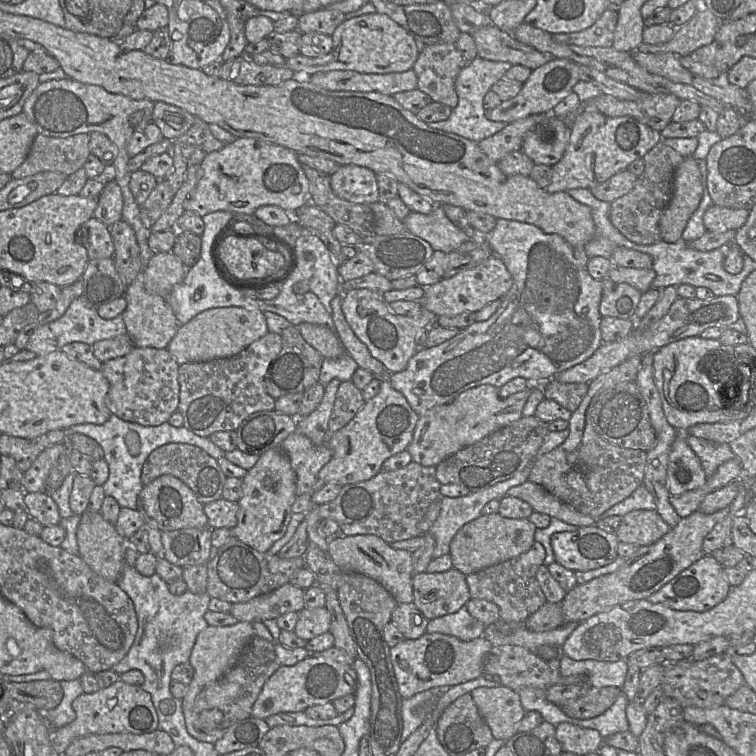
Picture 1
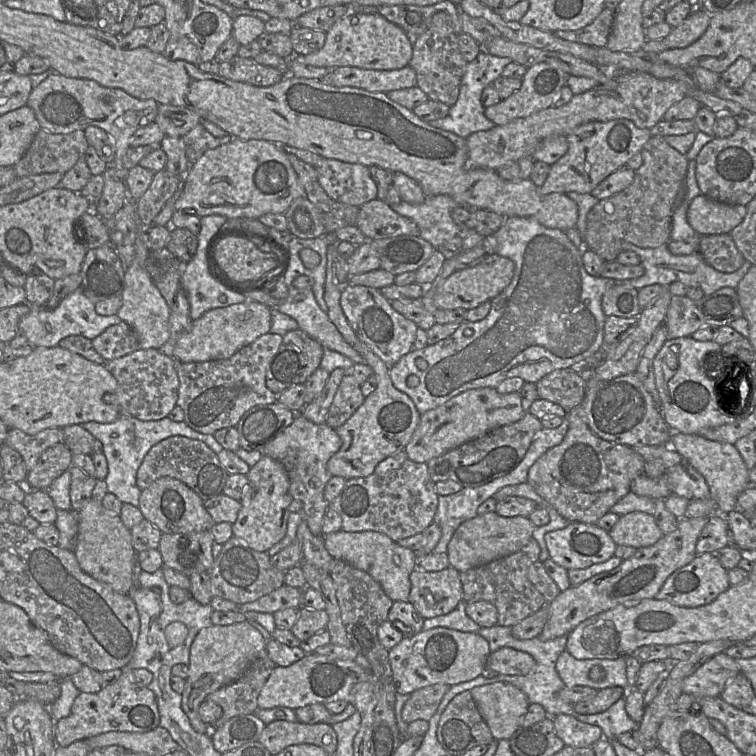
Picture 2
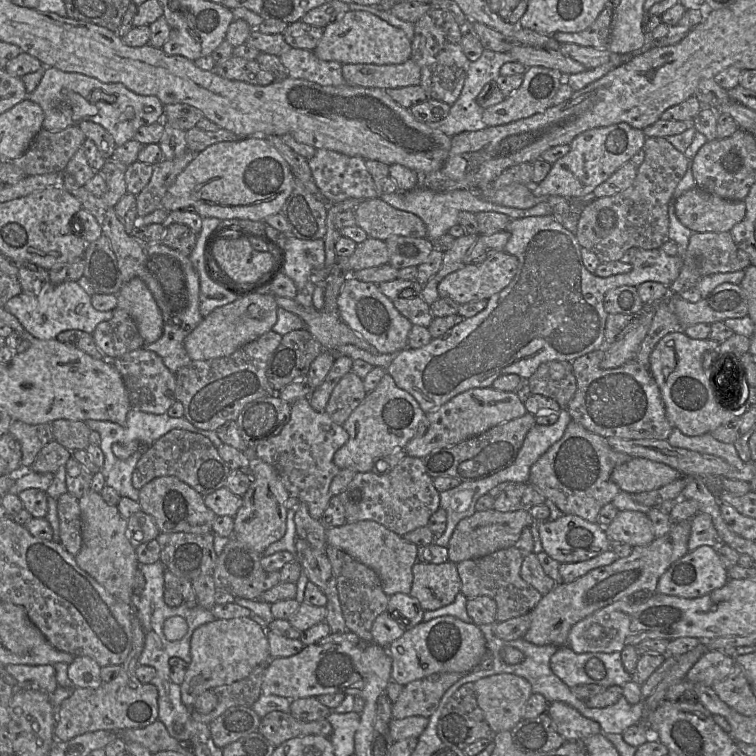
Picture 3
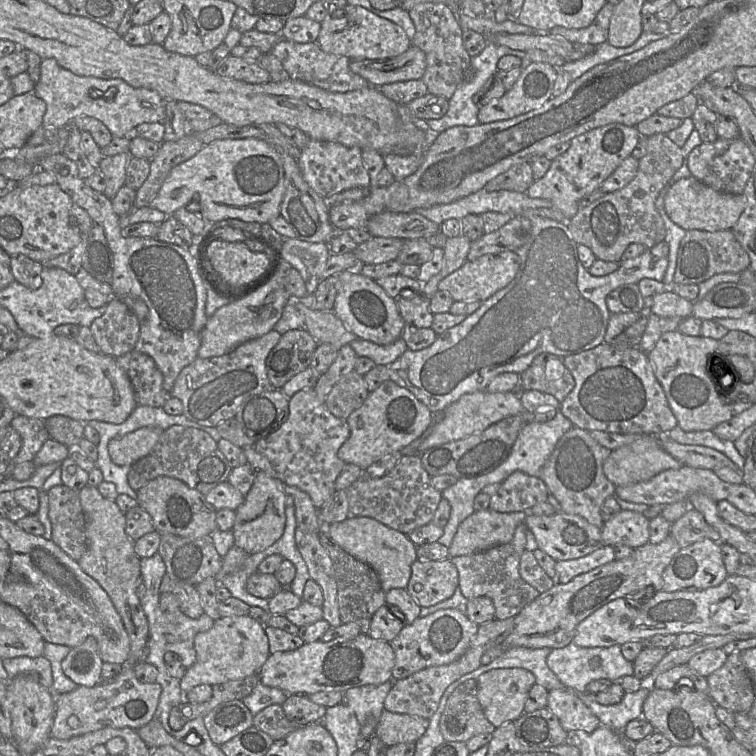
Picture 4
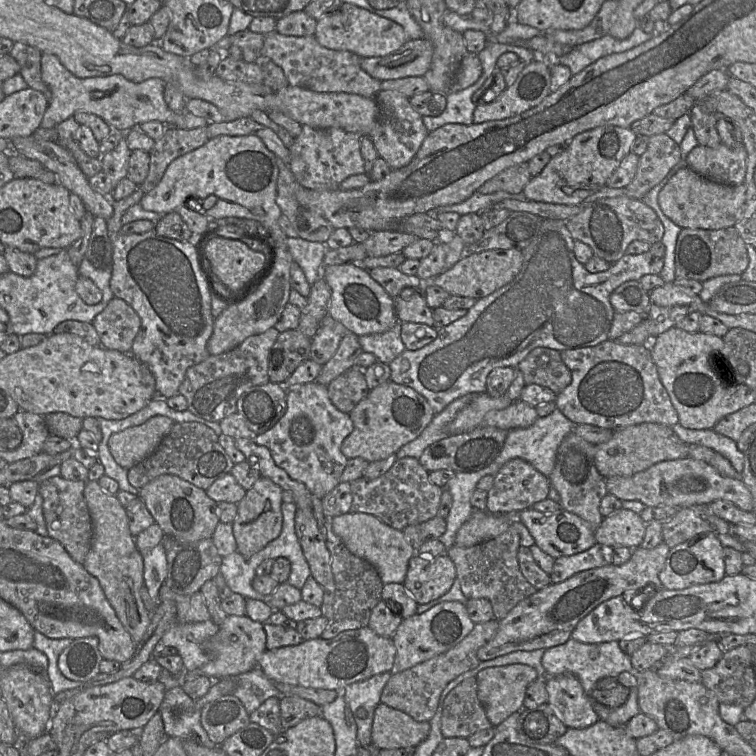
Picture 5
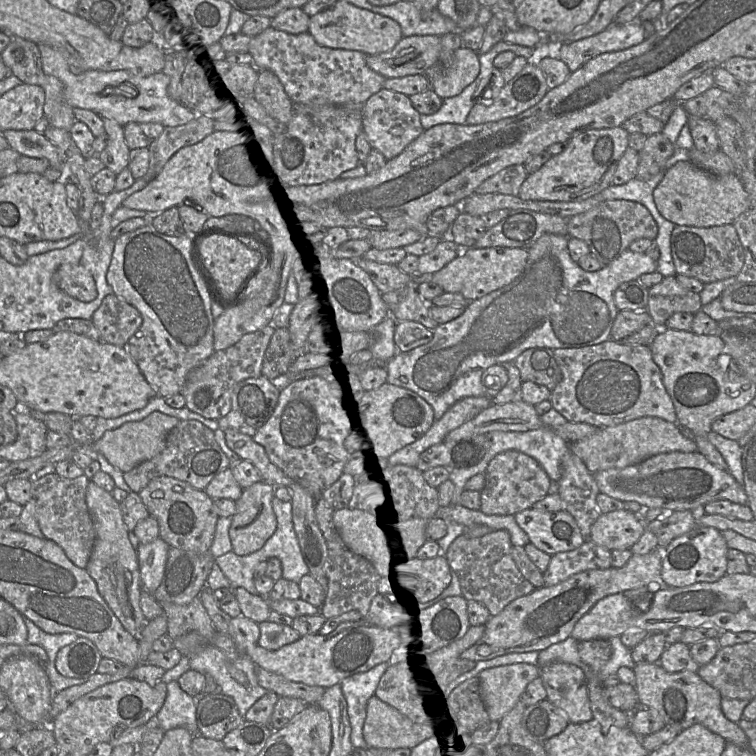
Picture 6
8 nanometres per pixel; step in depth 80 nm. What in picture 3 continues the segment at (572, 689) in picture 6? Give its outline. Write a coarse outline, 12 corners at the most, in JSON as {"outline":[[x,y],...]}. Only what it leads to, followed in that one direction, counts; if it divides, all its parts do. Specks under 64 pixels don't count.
{"outline":[[563,702],[547,713],[566,741],[584,741],[602,732],[597,722]]}

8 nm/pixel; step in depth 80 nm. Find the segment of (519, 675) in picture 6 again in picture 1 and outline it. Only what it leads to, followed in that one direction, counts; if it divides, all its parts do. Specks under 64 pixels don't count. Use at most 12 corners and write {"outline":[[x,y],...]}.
{"outline":[[515,691],[470,694],[494,739],[517,733],[525,711]]}

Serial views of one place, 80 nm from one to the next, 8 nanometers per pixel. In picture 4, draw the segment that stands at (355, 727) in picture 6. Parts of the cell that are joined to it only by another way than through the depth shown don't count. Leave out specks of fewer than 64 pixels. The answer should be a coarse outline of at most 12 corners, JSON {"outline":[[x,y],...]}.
{"outline":[[393,679],[353,687],[343,693],[345,705],[362,726],[377,722]]}

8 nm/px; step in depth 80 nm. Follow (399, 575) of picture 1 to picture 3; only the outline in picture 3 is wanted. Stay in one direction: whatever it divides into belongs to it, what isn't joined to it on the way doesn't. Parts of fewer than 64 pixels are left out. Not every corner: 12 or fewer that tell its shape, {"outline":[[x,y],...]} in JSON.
{"outline":[[372,520],[326,530],[328,545],[410,593],[418,546]]}

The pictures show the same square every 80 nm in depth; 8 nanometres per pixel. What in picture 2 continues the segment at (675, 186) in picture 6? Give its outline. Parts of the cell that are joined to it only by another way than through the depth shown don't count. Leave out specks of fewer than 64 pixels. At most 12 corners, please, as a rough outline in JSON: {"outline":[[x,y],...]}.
{"outline":[[700,194],[687,220],[699,235],[730,234],[745,205]]}

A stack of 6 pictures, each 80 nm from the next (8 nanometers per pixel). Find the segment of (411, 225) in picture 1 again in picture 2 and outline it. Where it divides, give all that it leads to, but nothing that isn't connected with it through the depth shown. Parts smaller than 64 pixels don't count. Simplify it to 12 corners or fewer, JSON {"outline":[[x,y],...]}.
{"outline":[[448,195],[421,204],[389,205],[414,221],[419,236],[435,249],[456,237],[451,212],[460,204]]}

